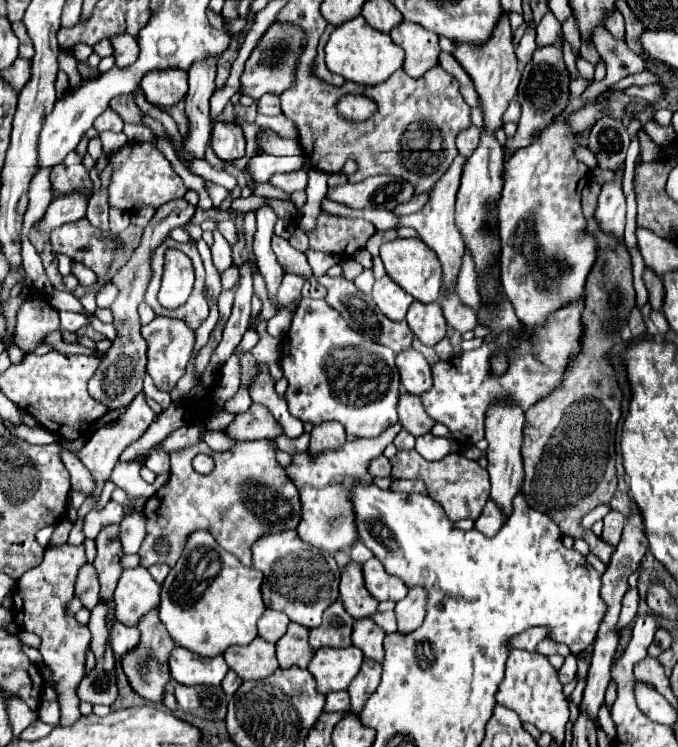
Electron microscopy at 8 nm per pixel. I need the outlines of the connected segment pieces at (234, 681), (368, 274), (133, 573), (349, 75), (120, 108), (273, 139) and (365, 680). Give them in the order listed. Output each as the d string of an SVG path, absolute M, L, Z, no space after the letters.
M229 671L229 673L227 673L227 677L223 679L221 687L223 687L225 695L227 695L227 697L231 697L231 695L241 687L241 683L243 683L243 679L241 679L235 671Z
M363 269L363 271L355 277L355 285L357 285L363 293L371 293L373 283L375 283L375 277L373 277L373 271L371 271L371 269Z
M145 567L125 569L113 597L115 617L135 627L147 611L159 605L159 591L159 583L155 583Z
M361 15L339 25L325 45L325 65L331 73L359 85L379 85L403 67L403 49L399 49L387 33L373 29Z
M127 95L127 97L115 97L115 101L109 103L111 109L115 109L119 113L119 117L127 123L139 123L141 121L141 109L135 105L133 101L133 95Z
M263 129L259 135L259 147L269 155L303 155L301 145L293 139L283 139L271 129Z
M365 659L363 667L359 671L359 675L353 679L353 683L349 685L349 695L351 695L351 713L359 715L365 701L373 695L373 691L379 685L379 677L381 677L381 665L377 661Z

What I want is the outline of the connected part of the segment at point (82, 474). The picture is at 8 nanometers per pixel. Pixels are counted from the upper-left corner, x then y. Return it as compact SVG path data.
M61 451L61 459L65 463L65 467L71 473L71 489L83 493L85 497L91 495L91 489L95 489L95 477L91 477L87 473L87 467L79 461L79 457L71 451Z

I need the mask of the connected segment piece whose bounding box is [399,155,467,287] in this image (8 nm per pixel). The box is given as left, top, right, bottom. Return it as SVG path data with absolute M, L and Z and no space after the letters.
M457 155L455 161L451 163L451 167L447 169L447 173L435 183L433 191L429 193L429 201L423 205L423 209L419 209L417 213L413 215L405 215L405 217L399 217L399 227L401 225L409 225L413 227L421 241L433 249L443 265L443 285L451 285L457 275L459 275L459 269L461 269L461 257L463 257L463 239L455 227L455 195L457 195L457 189L459 189L459 179L461 179L461 171L463 171L463 165L465 165L465 157L463 155Z

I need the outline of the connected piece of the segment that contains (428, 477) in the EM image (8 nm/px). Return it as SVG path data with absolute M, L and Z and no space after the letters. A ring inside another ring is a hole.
M415 449L397 451L397 455L391 459L391 465L393 465L391 477L395 479L421 479L427 487L427 495L443 507L443 511L447 513L451 521L459 521L459 519L475 521L481 515L485 501L489 497L491 483L489 483L487 471L479 467L477 461L471 461L459 453L447 455L441 461L427 461Z

